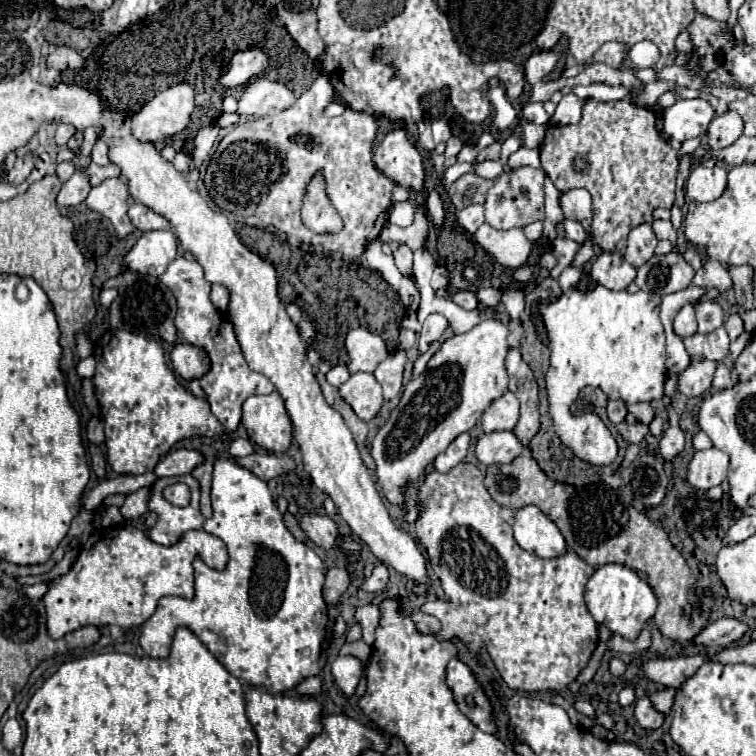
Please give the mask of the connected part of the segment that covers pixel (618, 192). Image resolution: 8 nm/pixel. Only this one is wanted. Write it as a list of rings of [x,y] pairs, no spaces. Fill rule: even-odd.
[[[627,94],[625,98],[613,100],[613,102],[599,102],[599,100],[587,98],[587,100],[583,100],[583,118],[581,118],[579,124],[573,124],[573,126],[549,126],[549,128],[547,128],[545,140],[543,140],[543,144],[541,144],[541,168],[551,176],[551,180],[555,182],[555,186],[557,186],[559,192],[567,192],[567,190],[571,190],[571,188],[575,188],[575,186],[587,188],[587,190],[591,192],[591,196],[593,196],[593,224],[591,224],[591,228],[593,228],[593,242],[595,242],[603,252],[623,252],[625,242],[627,242],[627,234],[629,234],[631,228],[635,228],[635,226],[639,226],[639,224],[645,224],[645,222],[651,224],[651,222],[653,222],[653,210],[655,210],[655,208],[661,206],[661,208],[667,208],[667,210],[669,210],[669,208],[673,206],[673,202],[675,202],[675,178],[677,178],[679,156],[677,156],[677,152],[675,152],[667,142],[663,142],[663,140],[659,138],[659,132],[657,132],[657,128],[655,128],[655,122],[657,122],[655,112],[633,104],[633,94]],[[577,158],[587,162],[587,168],[585,168],[585,170],[577,170],[577,168],[573,166],[573,162],[575,162]]]

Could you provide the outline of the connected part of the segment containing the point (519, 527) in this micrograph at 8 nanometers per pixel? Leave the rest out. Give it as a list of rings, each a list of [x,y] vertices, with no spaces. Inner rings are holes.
[[[525,506],[515,512],[517,544],[541,558],[557,558],[567,552],[567,544],[555,522],[551,522],[537,506]]]

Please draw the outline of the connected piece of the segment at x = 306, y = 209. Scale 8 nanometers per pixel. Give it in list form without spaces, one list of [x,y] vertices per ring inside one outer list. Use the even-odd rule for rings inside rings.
[[[319,174],[313,176],[307,186],[301,206],[301,220],[315,234],[331,234],[343,228],[341,216],[326,194],[325,180]]]

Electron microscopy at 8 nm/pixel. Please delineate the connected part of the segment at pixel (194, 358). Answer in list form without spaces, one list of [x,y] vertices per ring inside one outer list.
[[[177,342],[171,350],[171,364],[173,370],[179,372],[183,378],[193,380],[201,378],[209,370],[209,356],[203,348],[187,342]]]

